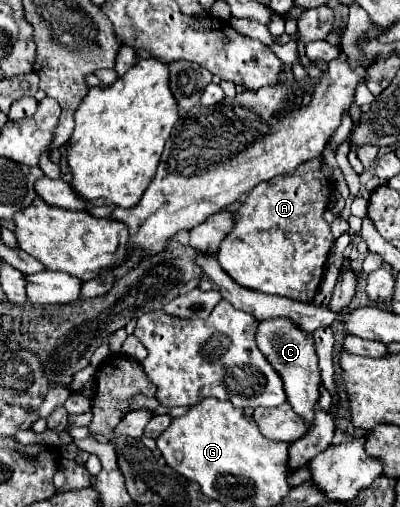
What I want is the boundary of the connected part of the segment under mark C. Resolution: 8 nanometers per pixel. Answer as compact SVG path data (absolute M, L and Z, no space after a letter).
M276 318L276 320L260 322L256 340L258 340L258 348L264 352L270 364L282 376L288 404L296 410L296 414L306 418L306 422L312 422L314 404L318 400L318 384L320 384L320 368L318 368L318 358L314 352L312 334L306 334L300 328L296 330L296 326L286 318Z

